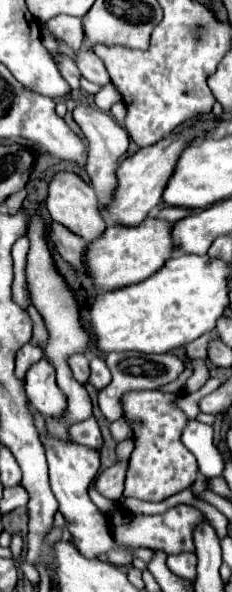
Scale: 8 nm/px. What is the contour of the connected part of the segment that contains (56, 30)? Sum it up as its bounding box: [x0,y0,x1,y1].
[44,16,84,48]

